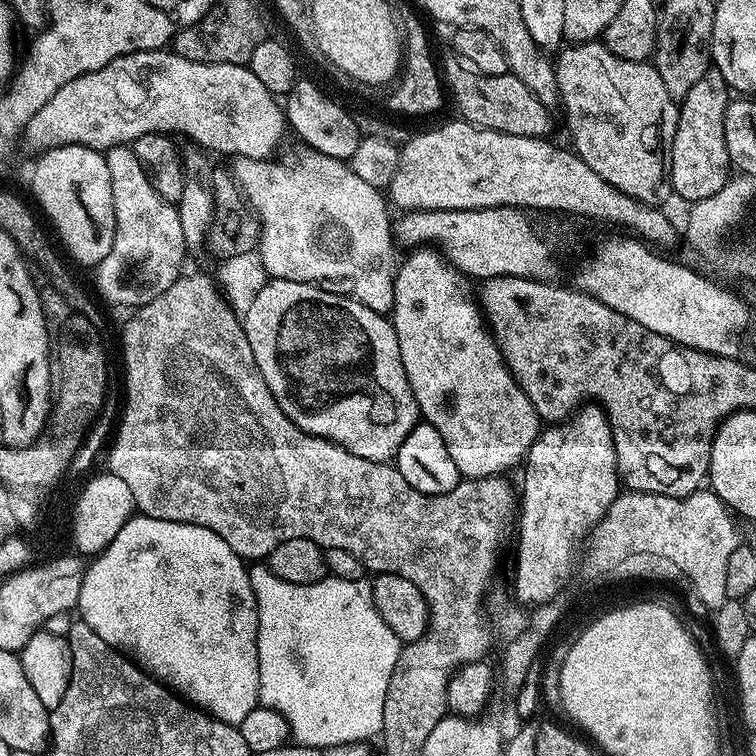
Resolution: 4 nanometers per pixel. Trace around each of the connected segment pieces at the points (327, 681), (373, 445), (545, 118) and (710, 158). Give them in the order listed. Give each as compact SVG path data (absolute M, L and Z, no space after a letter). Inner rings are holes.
M256 562L248 568L248 577L254 590L256 609L258 610L258 678L260 679L259 703L266 708L272 708L288 723L291 739L297 745L306 748L329 748L339 744L352 744L355 742L371 741L371 736L381 735L384 723L382 722L382 706L386 706L386 686L390 686L390 674L394 674L394 666L400 657L401 643L382 622L382 614L374 606L372 586L367 579L343 580L337 576L329 575L327 578L313 584L295 584L294 582L282 582L268 568L267 563Z
M272 280L262 286L258 296L251 303L250 310L242 319L244 333L250 342L250 350L254 350L254 358L262 370L262 378L266 378L266 386L270 386L270 394L282 406L282 414L290 418L304 432L312 436L321 436L323 440L332 440L340 444L350 454L358 454L358 458L366 458L374 462L388 462L395 457L396 452L406 442L406 434L418 423L418 409L416 399L410 390L410 382L406 378L406 370L402 370L402 354L398 354L398 338L394 334L391 319L383 312L370 310L370 306L362 306L350 295L340 292L327 292L327 287L313 282L290 282L289 280Z
M449 54L442 60L442 76L447 87L455 92L459 115L477 128L489 128L502 134L514 134L522 138L544 138L552 128L552 116L549 105L543 104L530 91L526 82L522 82L511 72L506 74L482 74L466 58Z
M709 70L694 85L694 90L679 101L680 117L672 143L670 157L670 179L673 193L687 202L695 202L702 198L710 198L710 194L718 194L722 186L730 179L730 165L726 150L726 134L724 119L726 106L730 99L728 83L720 72Z

